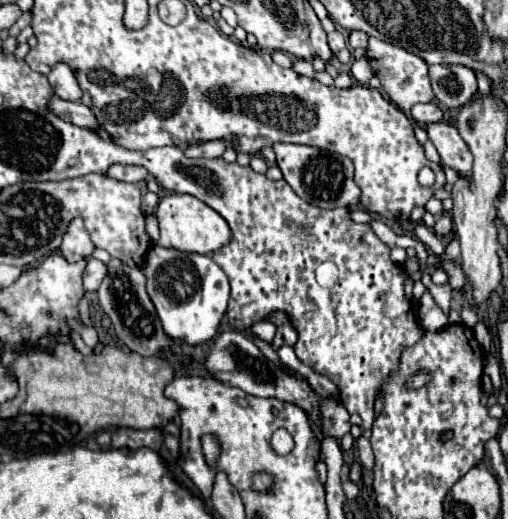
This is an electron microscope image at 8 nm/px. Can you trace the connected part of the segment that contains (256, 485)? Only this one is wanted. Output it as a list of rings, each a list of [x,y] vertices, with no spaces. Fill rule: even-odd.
[[[256,473],[253,477],[252,488],[257,491],[264,489],[270,489],[274,483],[274,477],[268,475],[268,473]]]

